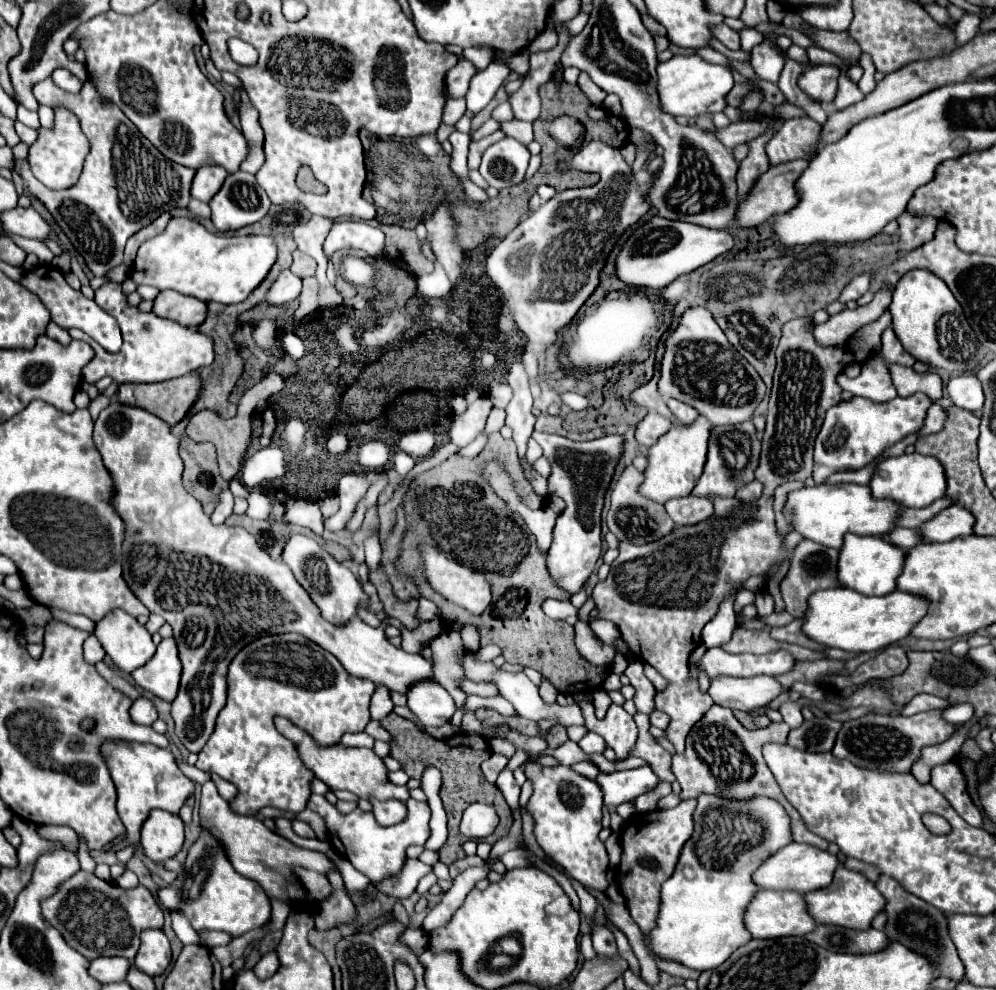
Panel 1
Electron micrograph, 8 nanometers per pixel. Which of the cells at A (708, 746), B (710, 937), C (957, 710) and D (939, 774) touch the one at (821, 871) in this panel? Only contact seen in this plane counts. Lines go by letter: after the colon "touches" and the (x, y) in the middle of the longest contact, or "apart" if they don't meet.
A: touches (810, 844)
B: touches (763, 862)
C: apart
D: apart

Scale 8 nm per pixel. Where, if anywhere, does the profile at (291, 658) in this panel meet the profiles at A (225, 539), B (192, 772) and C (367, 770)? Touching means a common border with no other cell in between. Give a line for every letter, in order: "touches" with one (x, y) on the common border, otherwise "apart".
A: touches (277, 634)
B: touches (201, 769)
C: touches (295, 744)

